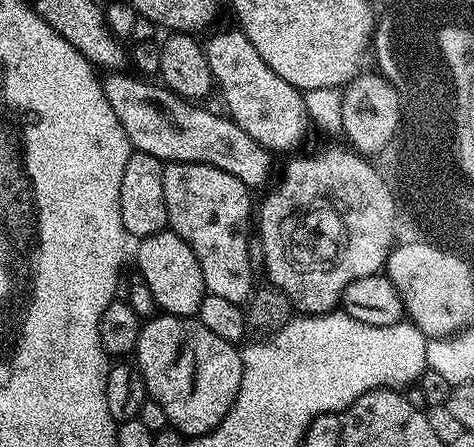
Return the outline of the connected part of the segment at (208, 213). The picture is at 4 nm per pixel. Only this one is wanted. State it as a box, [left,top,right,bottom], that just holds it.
[164,163,256,305]

